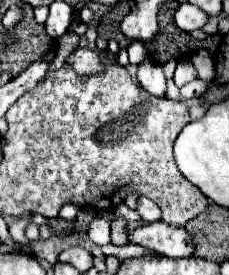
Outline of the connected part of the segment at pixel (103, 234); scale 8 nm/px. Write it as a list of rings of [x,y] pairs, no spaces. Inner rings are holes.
[[[97,216],[96,219],[89,225],[88,237],[99,246],[107,245],[111,241],[110,223],[102,217]]]

